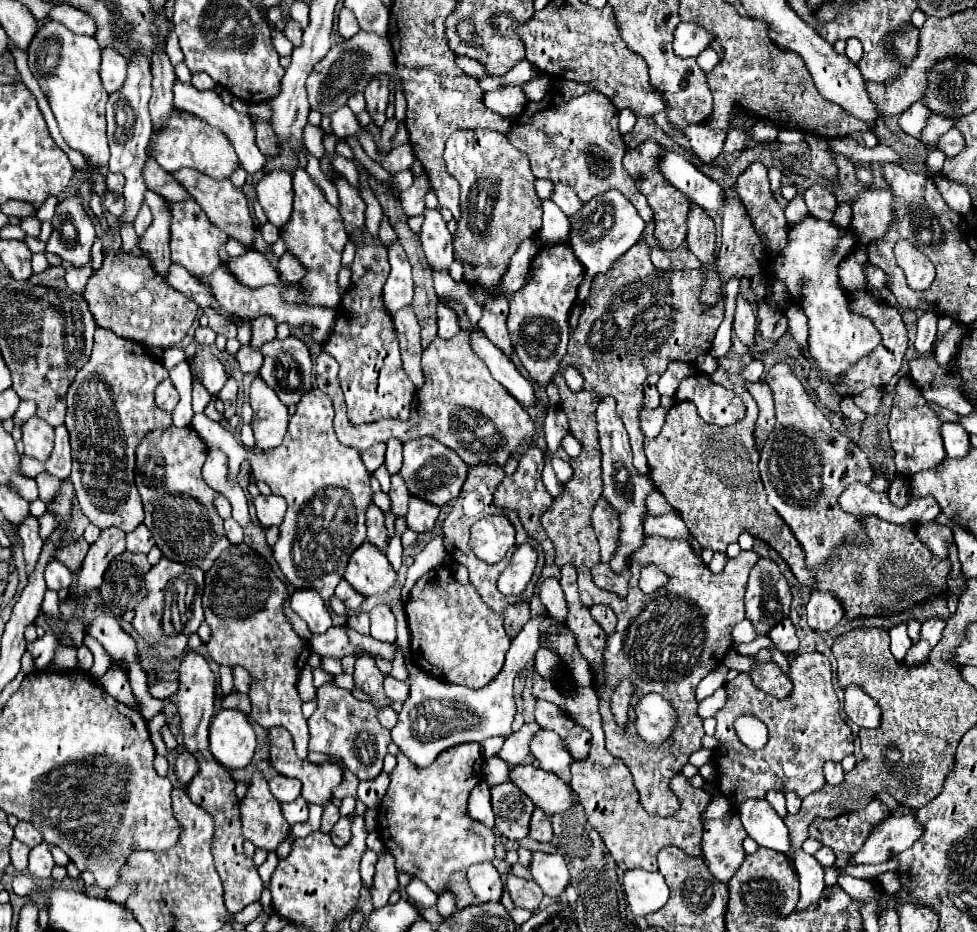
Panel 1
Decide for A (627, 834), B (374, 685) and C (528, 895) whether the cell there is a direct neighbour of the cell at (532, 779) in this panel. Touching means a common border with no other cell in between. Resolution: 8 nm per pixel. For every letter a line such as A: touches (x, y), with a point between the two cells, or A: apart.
A: touches (571, 789)
B: apart
C: apart

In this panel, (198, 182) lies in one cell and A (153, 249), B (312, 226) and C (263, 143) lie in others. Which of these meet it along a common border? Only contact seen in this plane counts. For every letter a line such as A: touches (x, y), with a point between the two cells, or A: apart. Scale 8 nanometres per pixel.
A: apart
B: apart
C: apart

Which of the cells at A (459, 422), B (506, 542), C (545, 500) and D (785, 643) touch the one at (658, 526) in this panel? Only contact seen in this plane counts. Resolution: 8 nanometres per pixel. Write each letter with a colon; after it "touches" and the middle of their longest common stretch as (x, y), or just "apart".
A: apart
B: apart
C: apart
D: apart

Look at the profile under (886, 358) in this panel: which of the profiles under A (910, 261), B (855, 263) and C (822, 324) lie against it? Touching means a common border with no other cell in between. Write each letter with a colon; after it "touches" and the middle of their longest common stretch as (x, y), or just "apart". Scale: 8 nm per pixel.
A: apart
B: touches (858, 290)
C: touches (871, 350)

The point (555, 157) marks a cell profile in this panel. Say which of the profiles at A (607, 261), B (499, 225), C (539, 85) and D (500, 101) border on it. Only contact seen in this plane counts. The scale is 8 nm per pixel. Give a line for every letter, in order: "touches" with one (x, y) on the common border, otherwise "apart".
A: touches (624, 196)
B: touches (524, 154)
C: touches (542, 99)
D: touches (522, 111)

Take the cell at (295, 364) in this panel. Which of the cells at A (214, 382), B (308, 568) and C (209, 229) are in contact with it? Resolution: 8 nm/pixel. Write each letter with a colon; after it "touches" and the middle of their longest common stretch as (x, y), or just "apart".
A: apart
B: touches (303, 396)
C: apart

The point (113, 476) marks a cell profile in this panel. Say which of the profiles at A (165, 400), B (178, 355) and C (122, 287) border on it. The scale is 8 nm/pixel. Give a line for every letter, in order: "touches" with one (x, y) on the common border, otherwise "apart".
A: touches (154, 398)
B: touches (164, 366)
C: touches (121, 337)

